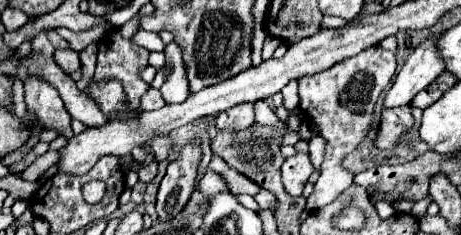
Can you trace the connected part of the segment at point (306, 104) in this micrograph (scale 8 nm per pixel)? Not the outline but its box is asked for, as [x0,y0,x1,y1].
[299,44,395,210]

